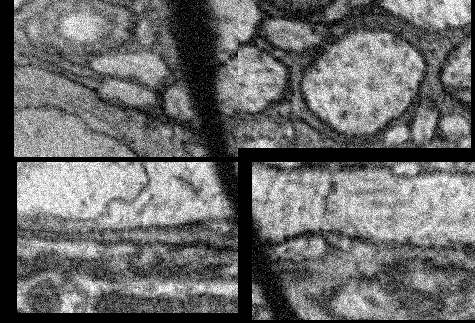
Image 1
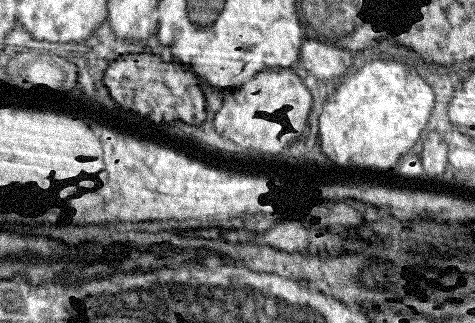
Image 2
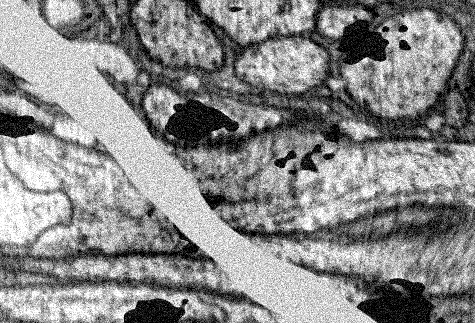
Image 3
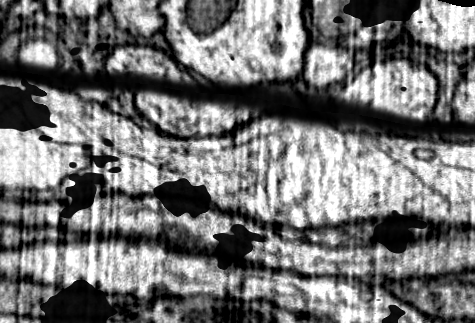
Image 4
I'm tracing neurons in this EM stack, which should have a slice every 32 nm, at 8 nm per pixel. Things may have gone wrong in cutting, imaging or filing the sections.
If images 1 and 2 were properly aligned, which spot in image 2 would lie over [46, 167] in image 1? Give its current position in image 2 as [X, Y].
[15, 160]

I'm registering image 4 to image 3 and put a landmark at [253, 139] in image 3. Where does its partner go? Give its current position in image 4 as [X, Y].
[240, 127]

